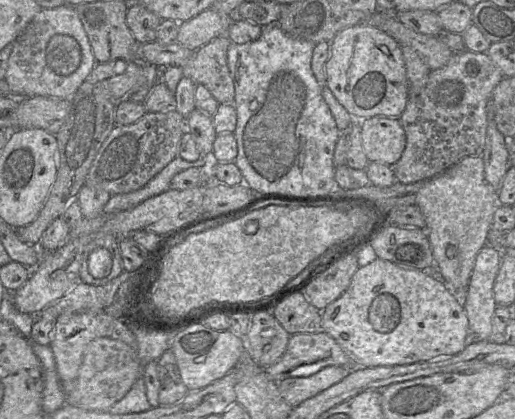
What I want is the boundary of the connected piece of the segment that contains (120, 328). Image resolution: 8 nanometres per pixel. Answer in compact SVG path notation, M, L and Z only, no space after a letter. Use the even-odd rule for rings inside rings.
M78 312L74 314L62 314L55 322L53 338L50 348L53 351L56 370L62 385L71 382L78 373L84 352L88 344L94 339L107 337L120 340L137 350L137 342L134 333L122 318L115 318L105 313Z

